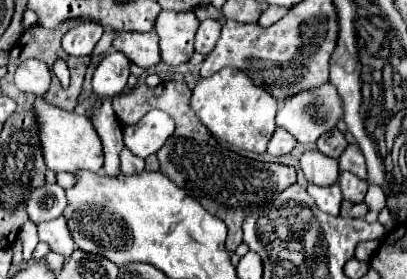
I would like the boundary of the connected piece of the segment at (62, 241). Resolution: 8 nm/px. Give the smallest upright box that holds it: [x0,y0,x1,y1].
[38,217,74,259]

